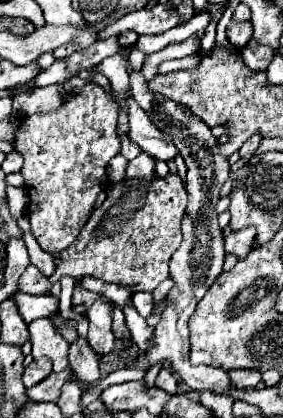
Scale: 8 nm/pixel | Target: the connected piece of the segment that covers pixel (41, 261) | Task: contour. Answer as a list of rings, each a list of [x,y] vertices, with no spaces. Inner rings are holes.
[[[21,216],[21,218],[17,220],[17,226],[21,228],[21,232],[23,232],[23,240],[25,240],[27,248],[29,248],[31,264],[35,264],[35,266],[45,274],[45,276],[49,276],[49,270],[55,270],[53,256],[51,256],[51,254],[45,254],[45,252],[39,250],[39,244],[35,242],[35,238],[33,238],[29,226],[27,226],[27,216]]]

